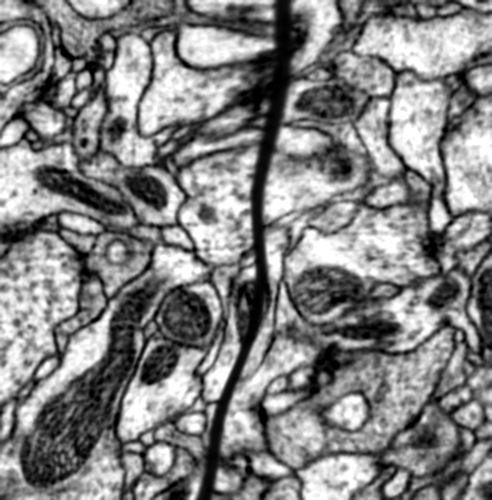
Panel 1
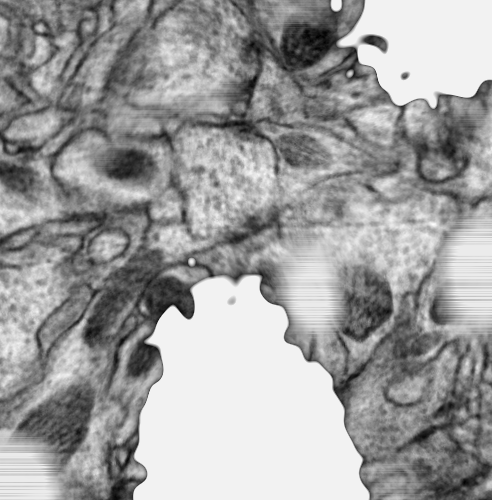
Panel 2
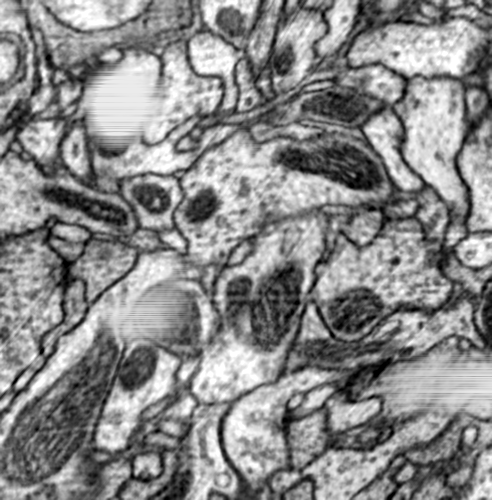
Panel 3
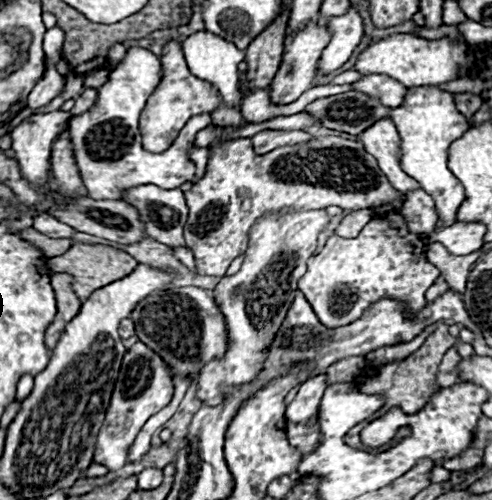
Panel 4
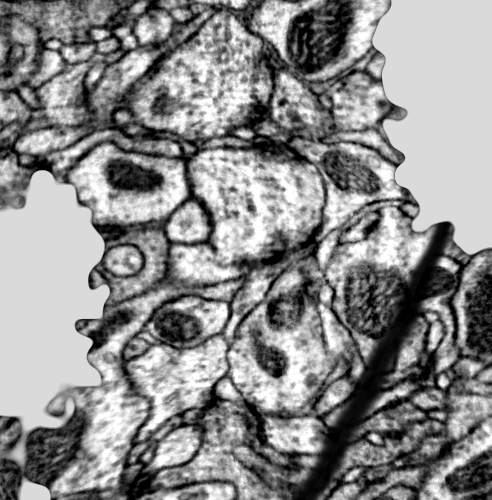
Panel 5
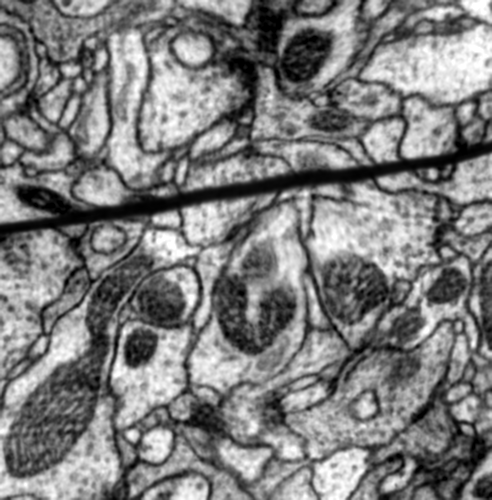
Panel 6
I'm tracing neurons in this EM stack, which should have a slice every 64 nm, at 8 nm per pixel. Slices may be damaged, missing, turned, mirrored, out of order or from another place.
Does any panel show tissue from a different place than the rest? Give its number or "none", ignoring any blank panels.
none

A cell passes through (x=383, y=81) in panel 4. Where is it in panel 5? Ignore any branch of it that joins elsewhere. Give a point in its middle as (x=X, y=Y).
(x=359, y=101)

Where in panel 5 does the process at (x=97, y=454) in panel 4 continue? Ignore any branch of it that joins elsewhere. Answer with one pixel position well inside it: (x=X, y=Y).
(x=179, y=375)

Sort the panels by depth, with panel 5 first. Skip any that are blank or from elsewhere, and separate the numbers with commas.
5, 2, 6, 1, 3, 4

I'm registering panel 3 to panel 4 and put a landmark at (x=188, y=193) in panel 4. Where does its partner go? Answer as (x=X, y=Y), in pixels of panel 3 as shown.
(x=181, y=180)

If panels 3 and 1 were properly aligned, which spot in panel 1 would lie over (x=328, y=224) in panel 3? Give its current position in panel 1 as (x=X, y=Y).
(x=300, y=223)

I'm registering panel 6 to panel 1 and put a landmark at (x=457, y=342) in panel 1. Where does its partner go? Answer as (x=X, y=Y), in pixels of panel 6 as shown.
(x=455, y=338)

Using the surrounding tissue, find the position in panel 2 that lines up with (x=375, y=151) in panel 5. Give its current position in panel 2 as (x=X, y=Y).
(x=336, y=131)

